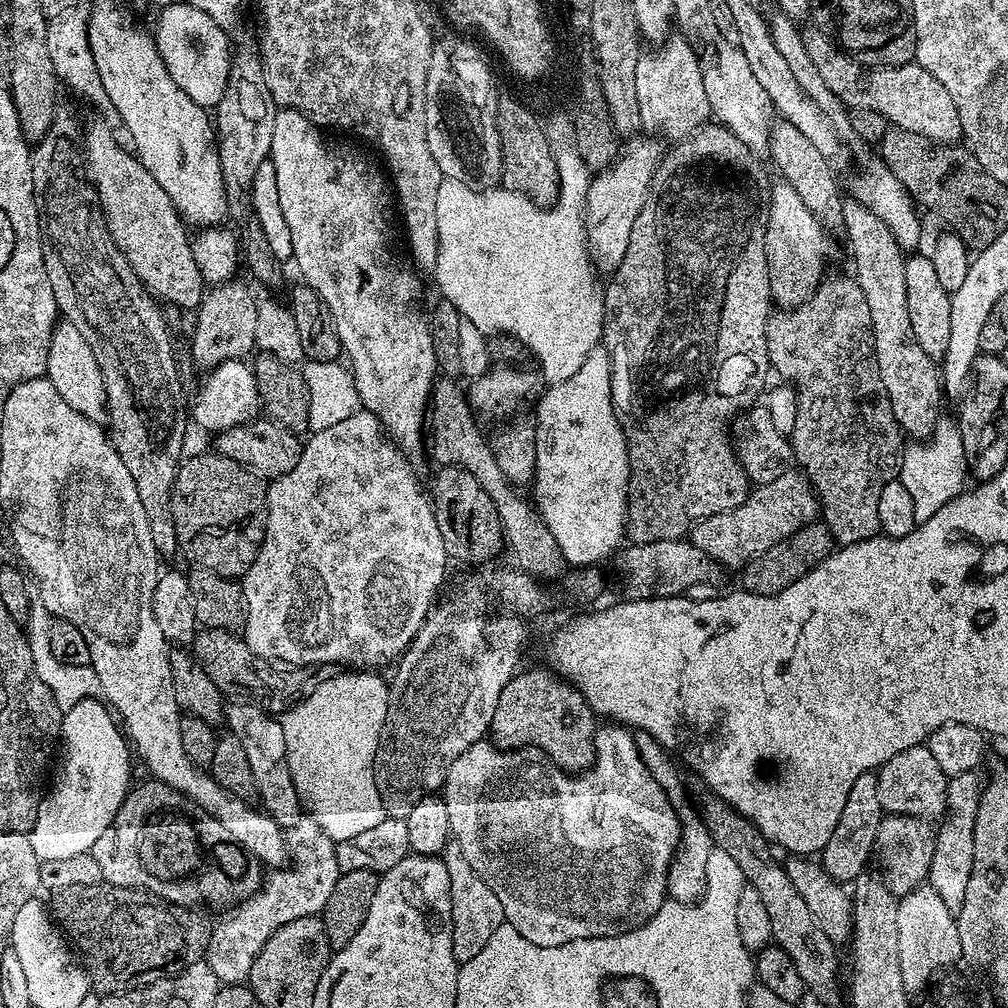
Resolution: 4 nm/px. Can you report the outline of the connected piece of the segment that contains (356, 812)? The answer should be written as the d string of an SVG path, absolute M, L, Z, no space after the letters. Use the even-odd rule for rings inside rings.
M344 670L341 676L332 676L329 680L321 679L313 688L305 700L299 704L289 708L287 712L279 717L280 725L282 726L282 734L286 738L286 750L288 751L288 765L292 771L294 778L294 786L300 795L300 803L310 813L312 819L318 822L318 826L325 834L334 841L342 841L346 838L354 838L358 834L363 834L364 831L370 830L373 826L378 826L378 822L386 819L386 809L382 798L378 794L378 786L376 785L376 751L380 745L380 732L384 728L386 722L386 710L388 709L388 690L390 687L389 681L384 680L380 676L375 676L375 671L372 670Z

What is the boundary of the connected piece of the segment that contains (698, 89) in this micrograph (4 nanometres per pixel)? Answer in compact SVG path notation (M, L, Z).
M683 35L674 36L665 39L660 46L664 48L657 52L641 54L634 79L643 127L661 137L669 136L672 142L680 142L709 123L712 111L710 98L706 98L706 86L702 86L697 49Z

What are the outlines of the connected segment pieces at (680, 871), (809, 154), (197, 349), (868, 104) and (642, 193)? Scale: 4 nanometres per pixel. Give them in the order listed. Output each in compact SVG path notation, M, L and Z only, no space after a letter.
M674 758L668 764L652 764L652 760L644 760L651 776L658 779L667 794L671 806L676 810L676 816L681 825L681 847L672 858L667 874L667 897L680 904L692 905L703 897L703 884L705 882L705 866L710 850L714 847L710 838L709 828L700 816L700 811L694 798L688 795L684 787L684 780L680 774L681 769Z
M783 118L777 119L773 123L768 150L770 160L773 160L784 171L783 179L794 186L794 190L798 190L798 198L802 198L802 202L806 202L808 209L815 212L817 217L827 221L829 225L843 225L844 200L842 195L840 196L839 186L836 185L836 176L832 173L831 166L828 165L831 164L829 157L824 156L822 150L818 150L818 146L814 146L814 142L810 142L810 138L806 138L798 130L798 126L794 126Z
M240 278L209 287L194 316L196 325L192 328L192 360L198 367L211 370L227 360L244 360L248 355L253 355L258 334L258 301Z
M815 26L804 28L800 38L806 46L806 54L810 54L810 62L814 62L818 74L822 74L822 82L826 82L837 101L849 104L849 109L876 110L891 127L922 134L922 138L930 138L936 144L955 145L963 137L958 110L946 86L942 86L942 82L938 82L938 78L920 64L913 62L897 68L869 68L847 56Z
M652 134L631 137L619 149L616 159L599 174L591 177L584 198L584 234L588 237L588 251L597 269L616 269L622 262L622 254L626 254L634 218L638 218L638 210L642 210L642 202L646 202L656 167L662 159L659 142L661 143Z

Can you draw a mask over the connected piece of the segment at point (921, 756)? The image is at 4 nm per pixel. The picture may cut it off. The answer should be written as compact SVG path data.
M927 746L902 750L902 754L894 754L894 758L890 758L890 762L886 762L876 772L878 802L882 802L888 814L943 817L948 812L948 778Z

